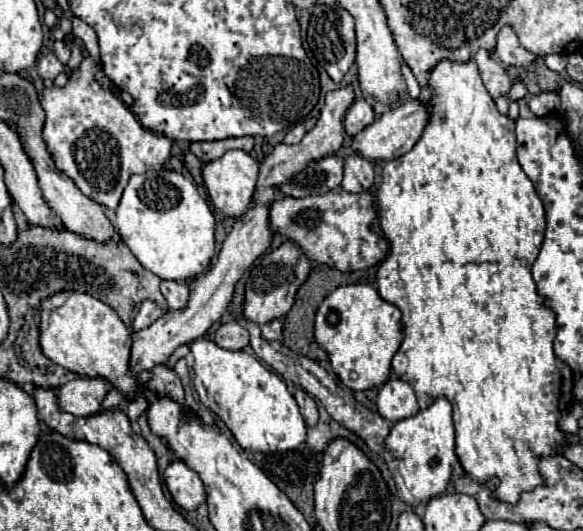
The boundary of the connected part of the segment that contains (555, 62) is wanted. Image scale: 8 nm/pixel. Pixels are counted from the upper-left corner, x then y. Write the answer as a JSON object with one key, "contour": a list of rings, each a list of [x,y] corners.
{"contour":[[[550,54],[543,56],[543,62],[549,70],[555,70],[555,72],[563,72],[565,66],[567,66],[567,56],[565,54]]]}

